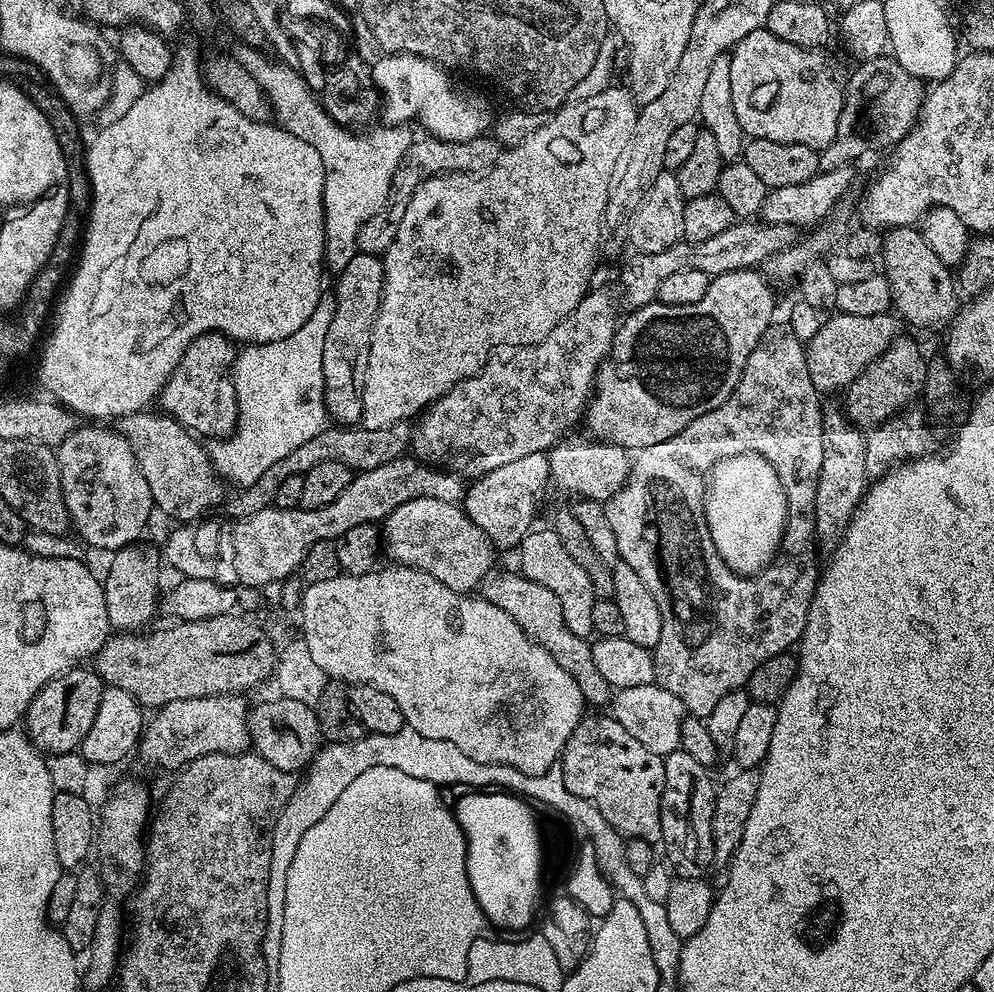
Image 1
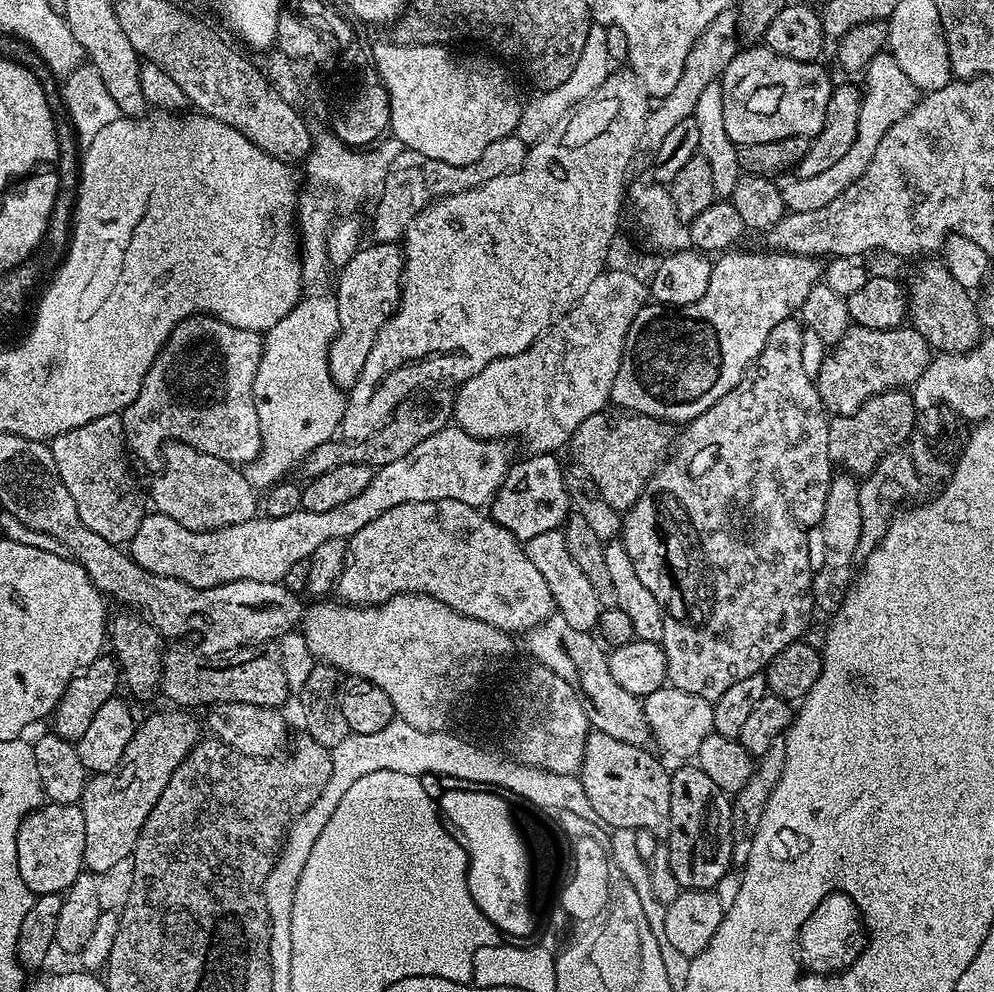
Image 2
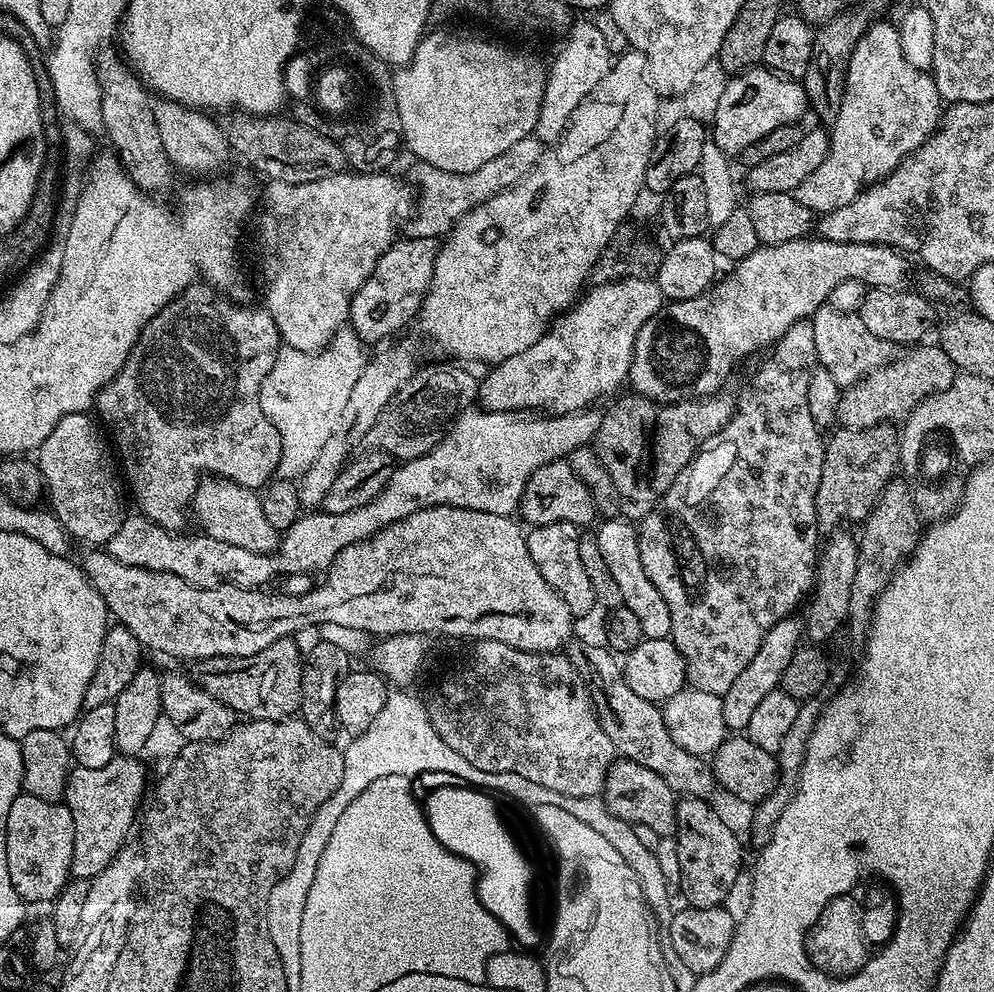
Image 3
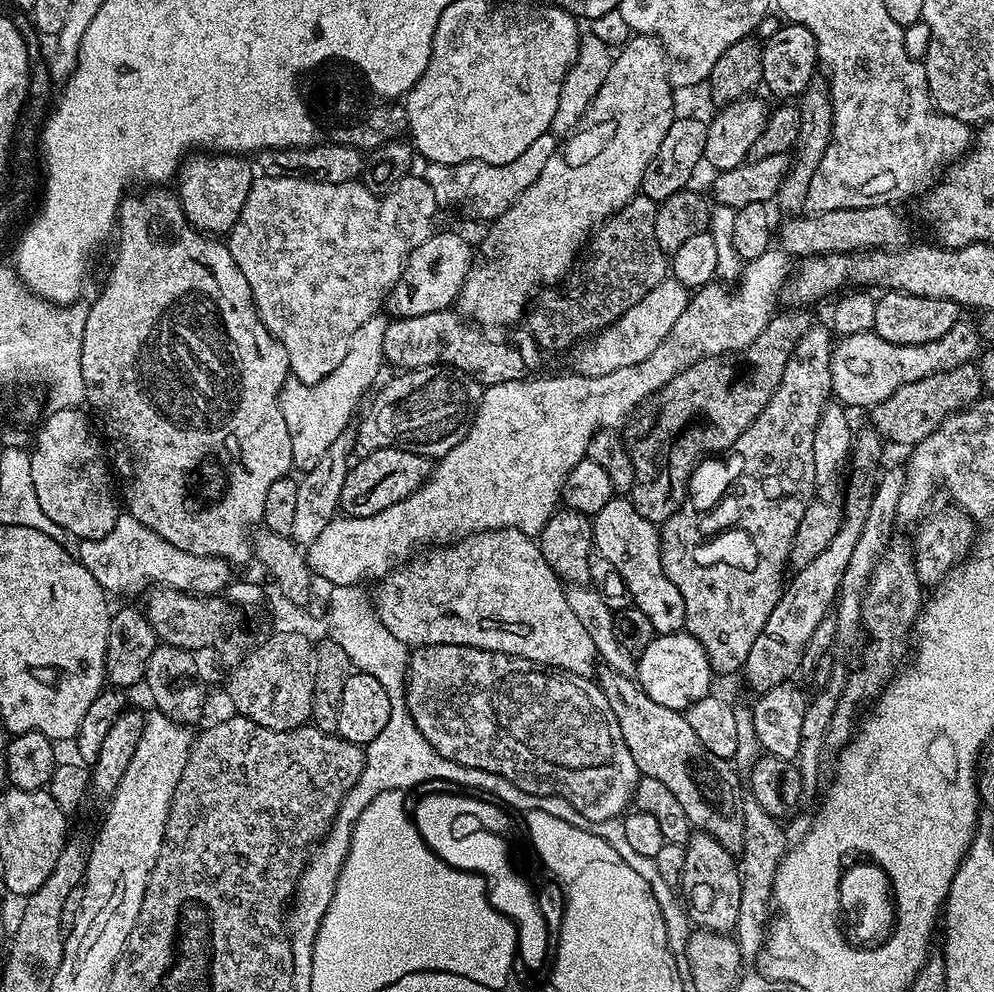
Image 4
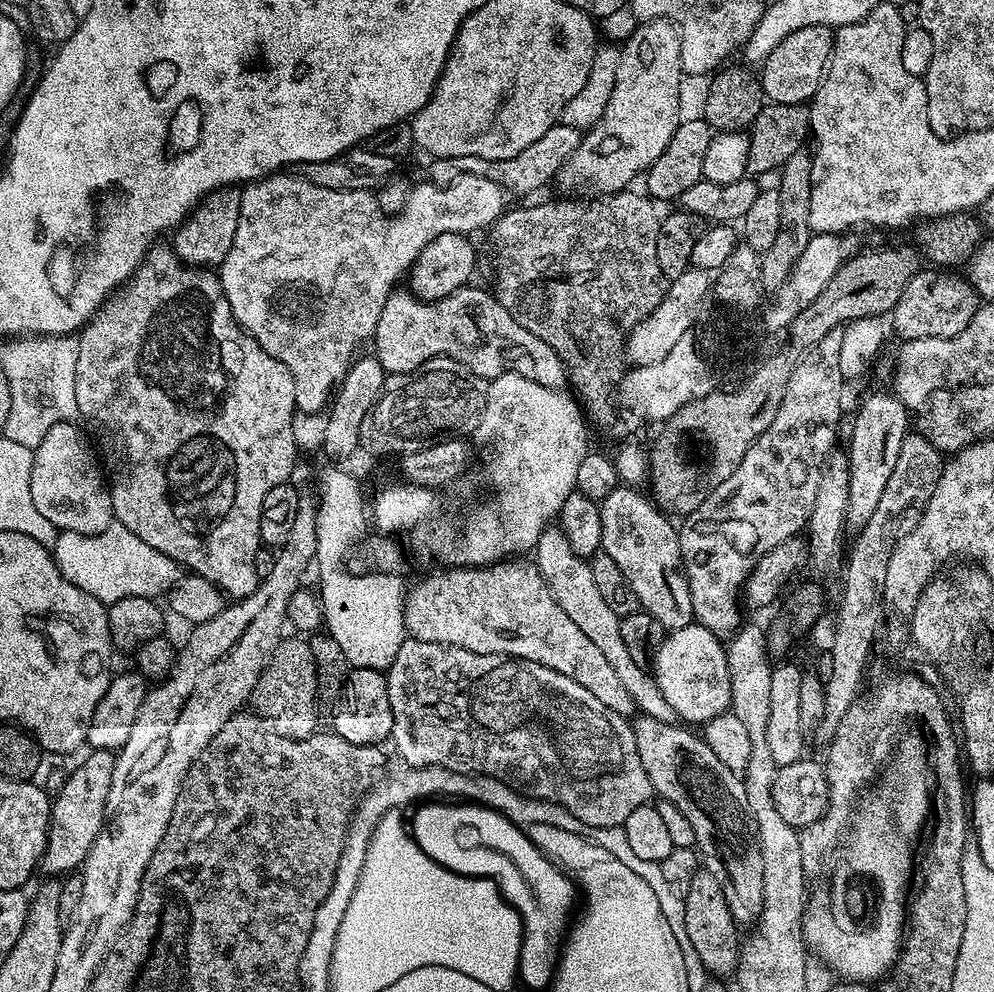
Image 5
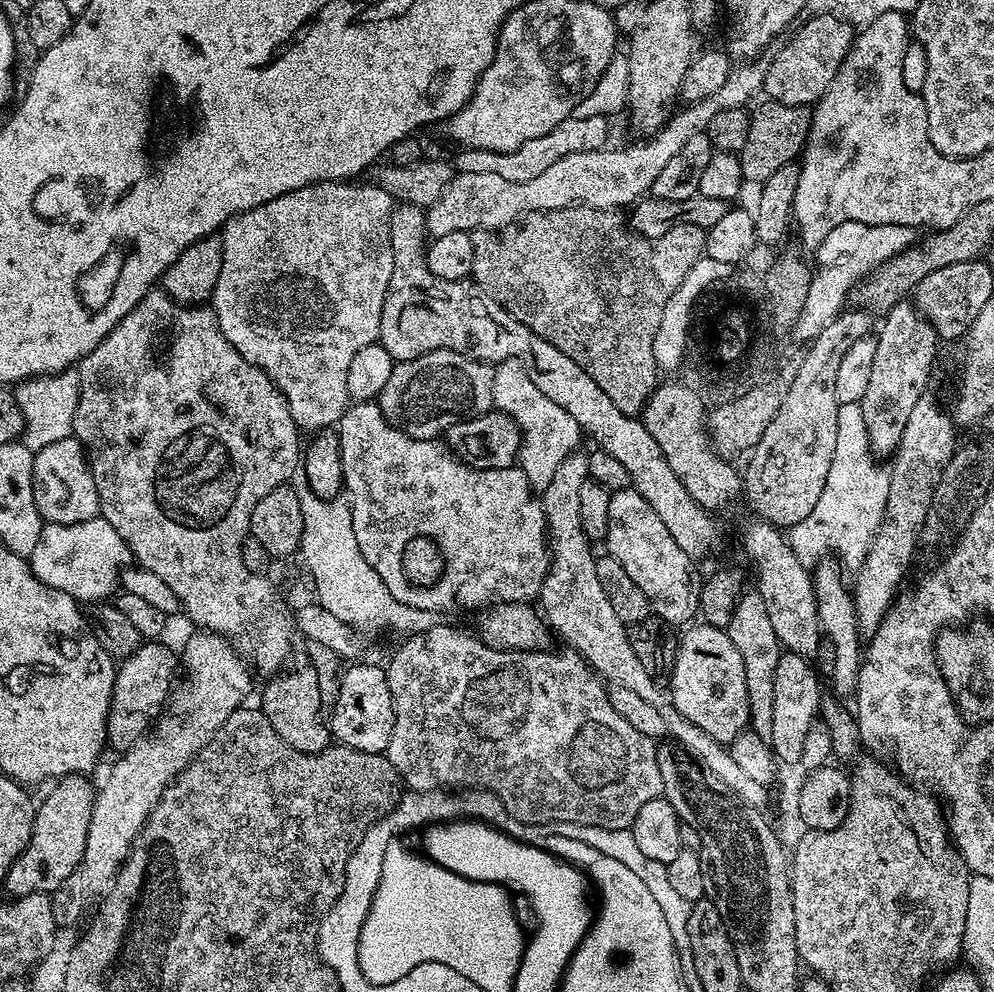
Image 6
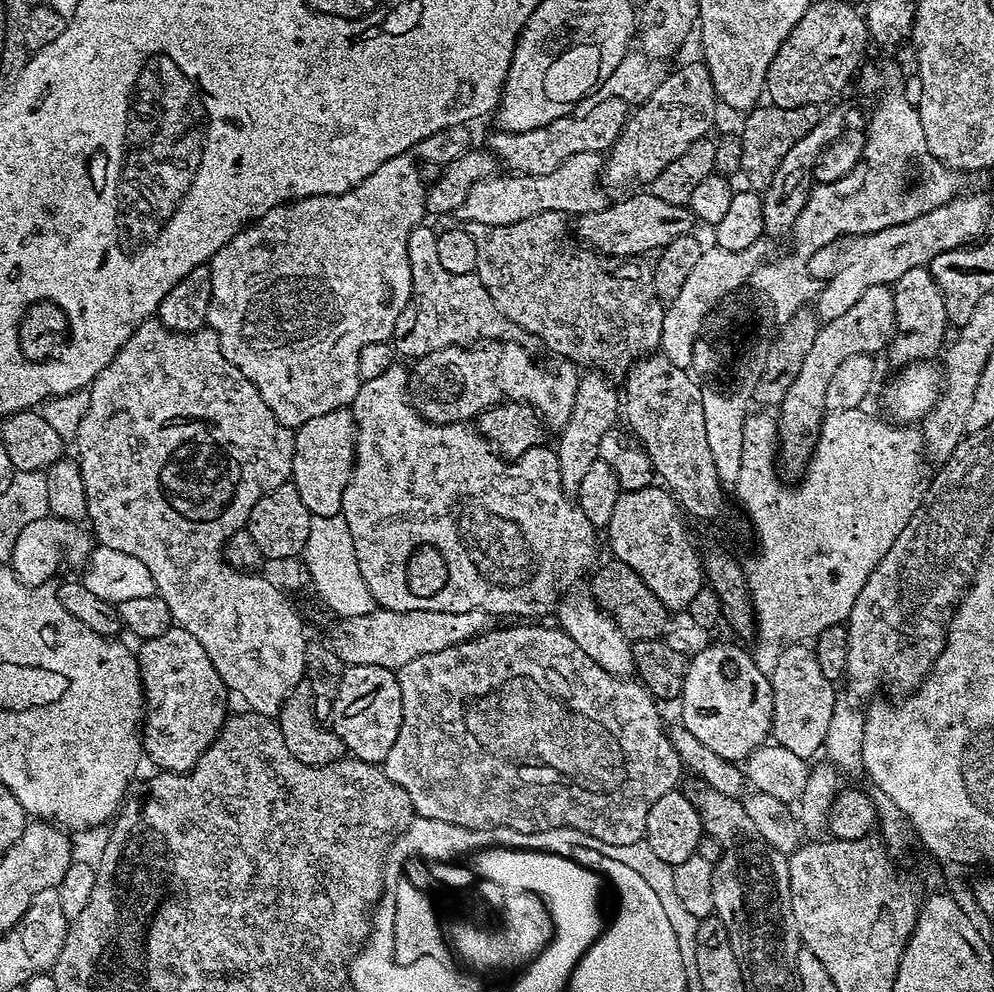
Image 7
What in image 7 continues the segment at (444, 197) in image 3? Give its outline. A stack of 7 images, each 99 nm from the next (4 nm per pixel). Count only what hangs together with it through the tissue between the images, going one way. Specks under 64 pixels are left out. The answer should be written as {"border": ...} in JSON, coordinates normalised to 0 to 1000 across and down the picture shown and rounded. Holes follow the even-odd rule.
{"border":[[[622,99],[600,101],[597,109],[589,117],[572,115],[553,123],[549,127],[541,127],[541,131],[525,131],[509,133],[499,131],[489,145],[490,152],[499,158],[508,170],[524,177],[540,177],[553,175],[553,171],[561,171],[569,159],[577,159],[577,155],[603,153],[611,154],[622,140],[634,118],[634,106]]]}

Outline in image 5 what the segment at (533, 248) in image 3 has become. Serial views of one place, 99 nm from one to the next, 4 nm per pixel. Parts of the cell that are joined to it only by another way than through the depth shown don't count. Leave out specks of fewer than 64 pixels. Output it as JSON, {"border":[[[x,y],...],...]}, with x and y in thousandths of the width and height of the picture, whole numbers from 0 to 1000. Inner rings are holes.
{"border":[[[649,20],[641,23],[640,29],[634,34],[632,40],[629,40],[624,48],[624,61],[622,63],[622,79],[618,79],[618,92],[614,95],[614,103],[610,103],[610,111],[606,111],[606,119],[602,119],[602,123],[597,129],[591,130],[585,136],[581,151],[577,151],[577,155],[571,162],[563,168],[561,174],[562,184],[567,184],[571,190],[593,190],[596,196],[615,196],[617,194],[627,194],[633,189],[632,185],[640,176],[651,174],[652,169],[658,163],[662,163],[662,159],[666,156],[666,151],[670,151],[670,147],[674,147],[674,139],[678,139],[678,131],[684,126],[684,109],[686,106],[686,96],[684,97],[684,77],[686,78],[686,70],[684,68],[684,55],[686,54],[686,46],[684,45],[684,31],[680,29],[679,24],[674,20]]]}

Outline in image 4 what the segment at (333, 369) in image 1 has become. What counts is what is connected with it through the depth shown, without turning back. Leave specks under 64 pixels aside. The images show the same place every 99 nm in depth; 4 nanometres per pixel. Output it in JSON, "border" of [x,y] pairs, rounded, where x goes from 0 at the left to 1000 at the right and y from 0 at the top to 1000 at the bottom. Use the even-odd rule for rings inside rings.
{"border":[[[436,233],[435,238],[429,240],[429,244],[425,244],[425,248],[421,248],[410,257],[410,263],[406,266],[406,274],[388,295],[388,310],[395,315],[393,317],[395,320],[416,321],[434,315],[445,315],[454,311],[460,305],[465,288],[471,279],[471,273],[477,265],[477,250],[476,247],[474,250],[461,235],[443,233]]]}

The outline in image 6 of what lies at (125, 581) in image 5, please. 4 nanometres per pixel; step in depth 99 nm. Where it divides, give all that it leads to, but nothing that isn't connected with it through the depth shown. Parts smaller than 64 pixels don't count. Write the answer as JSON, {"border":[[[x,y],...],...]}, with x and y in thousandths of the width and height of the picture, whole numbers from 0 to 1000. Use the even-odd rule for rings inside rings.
{"border":[[[100,519],[87,526],[73,528],[45,527],[40,533],[30,568],[32,578],[46,591],[62,595],[78,607],[105,607],[118,596],[123,574],[133,564],[134,558],[128,546],[122,542],[119,534],[115,534],[115,530],[111,530],[111,526]]]}

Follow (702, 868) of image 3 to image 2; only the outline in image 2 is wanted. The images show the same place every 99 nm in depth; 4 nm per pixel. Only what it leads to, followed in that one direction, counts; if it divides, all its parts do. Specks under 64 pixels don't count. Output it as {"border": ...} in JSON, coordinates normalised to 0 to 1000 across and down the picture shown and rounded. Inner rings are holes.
{"border":[[[688,768],[675,779],[674,839],[670,846],[674,877],[682,885],[685,896],[721,894],[736,869],[736,808],[704,773]]]}

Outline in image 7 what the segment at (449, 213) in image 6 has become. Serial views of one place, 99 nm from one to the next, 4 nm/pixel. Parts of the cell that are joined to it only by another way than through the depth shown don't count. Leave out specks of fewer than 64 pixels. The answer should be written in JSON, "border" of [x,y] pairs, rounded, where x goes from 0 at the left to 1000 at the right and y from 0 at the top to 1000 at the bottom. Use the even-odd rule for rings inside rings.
{"border":[[[595,152],[577,155],[577,159],[569,159],[569,163],[565,163],[561,171],[553,171],[553,175],[496,175],[490,181],[483,181],[477,188],[473,188],[473,196],[469,196],[469,204],[465,204],[461,218],[467,224],[509,228],[513,224],[525,224],[525,220],[537,220],[537,216],[566,214],[580,218],[600,214],[612,205],[612,199],[600,189],[602,181],[604,183],[607,168],[607,156]]]}

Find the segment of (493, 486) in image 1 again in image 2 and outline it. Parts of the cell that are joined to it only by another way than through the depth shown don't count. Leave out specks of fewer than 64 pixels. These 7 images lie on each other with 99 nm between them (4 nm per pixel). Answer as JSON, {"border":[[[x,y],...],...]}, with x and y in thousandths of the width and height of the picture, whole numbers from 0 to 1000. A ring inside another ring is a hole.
{"border":[[[555,458],[532,459],[512,471],[493,509],[495,523],[513,534],[513,538],[517,538],[517,542],[524,546],[538,542],[541,538],[549,538],[549,534],[563,532],[577,512],[567,485],[568,469],[563,469]]]}

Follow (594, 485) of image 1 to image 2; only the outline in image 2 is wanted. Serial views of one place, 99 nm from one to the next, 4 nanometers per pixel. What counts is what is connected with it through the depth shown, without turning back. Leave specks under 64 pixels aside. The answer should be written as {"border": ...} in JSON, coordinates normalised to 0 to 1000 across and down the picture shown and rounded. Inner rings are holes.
{"border":[[[620,413],[617,416],[616,420],[612,420],[611,414],[594,417],[594,421],[590,421],[590,425],[586,425],[586,429],[577,433],[573,453],[575,452],[576,458],[579,459],[578,467],[590,473],[603,488],[606,502],[610,502],[610,506],[614,506],[618,514],[627,518],[638,510],[638,506],[642,506],[646,494],[652,489],[653,482],[672,463],[678,451],[678,431],[670,423],[647,419],[645,415]]]}

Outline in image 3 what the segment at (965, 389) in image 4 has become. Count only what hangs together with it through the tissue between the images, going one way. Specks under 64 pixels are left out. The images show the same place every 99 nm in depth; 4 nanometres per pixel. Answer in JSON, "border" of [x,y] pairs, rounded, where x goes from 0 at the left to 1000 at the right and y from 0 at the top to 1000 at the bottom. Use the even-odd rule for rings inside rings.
{"border":[[[927,345],[914,350],[910,359],[902,358],[894,367],[881,372],[862,387],[848,392],[841,410],[842,424],[850,431],[874,431],[880,427],[905,425],[933,399],[956,390],[964,378],[962,367],[952,361],[945,346],[938,345],[935,351],[932,348],[933,346]]]}

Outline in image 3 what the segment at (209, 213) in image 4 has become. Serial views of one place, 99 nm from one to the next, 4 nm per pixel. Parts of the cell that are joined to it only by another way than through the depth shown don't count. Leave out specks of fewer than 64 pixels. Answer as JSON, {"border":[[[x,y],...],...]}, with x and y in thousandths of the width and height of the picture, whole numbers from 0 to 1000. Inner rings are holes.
{"border":[[[158,100],[153,106],[155,123],[159,127],[159,136],[163,138],[163,147],[174,170],[185,173],[213,173],[216,169],[225,169],[231,158],[229,135],[220,129],[208,112],[189,109],[178,101]]]}

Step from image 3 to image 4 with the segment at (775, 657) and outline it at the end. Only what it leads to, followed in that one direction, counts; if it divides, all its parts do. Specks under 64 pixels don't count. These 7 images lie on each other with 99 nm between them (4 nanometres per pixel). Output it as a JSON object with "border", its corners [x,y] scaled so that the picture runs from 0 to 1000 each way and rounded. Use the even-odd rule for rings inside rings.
{"border":[[[870,429],[869,432],[862,434],[859,440],[857,458],[855,461],[855,475],[853,480],[853,508],[849,512],[849,524],[843,530],[843,538],[839,538],[839,543],[815,571],[800,574],[801,582],[794,584],[789,591],[789,598],[785,601],[783,611],[775,615],[775,623],[771,623],[771,631],[767,631],[767,639],[763,639],[763,644],[759,646],[759,651],[755,651],[755,659],[751,659],[751,667],[746,674],[746,682],[758,694],[758,699],[764,700],[771,696],[779,696],[779,692],[794,689],[800,678],[804,678],[805,668],[807,668],[807,659],[811,655],[811,647],[815,647],[815,639],[827,627],[829,621],[834,620],[835,614],[840,610],[841,602],[845,599],[845,588],[847,579],[851,579],[851,570],[855,568],[855,557],[859,555],[859,549],[863,546],[863,541],[867,538],[867,529],[871,526],[871,518],[875,518],[875,506],[879,506],[879,494],[883,477],[886,475],[885,463],[889,460],[890,445],[884,435],[876,429]]]}

